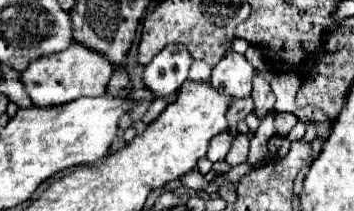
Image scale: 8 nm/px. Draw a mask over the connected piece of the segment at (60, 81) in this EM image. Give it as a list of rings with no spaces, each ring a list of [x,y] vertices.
[[[71,44],[63,52],[55,52],[51,56],[43,56],[39,60],[33,60],[29,68],[21,74],[21,82],[25,84],[25,90],[33,104],[37,106],[53,106],[53,104],[65,104],[69,100],[77,100],[81,96],[101,96],[113,76],[115,66],[109,64],[109,60],[87,46]]]

